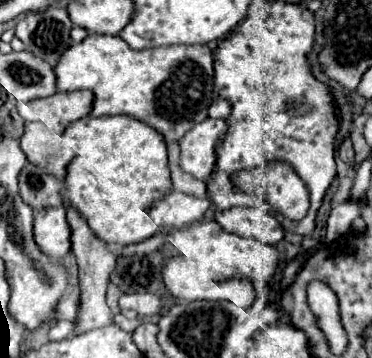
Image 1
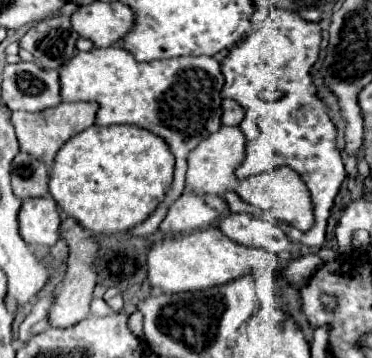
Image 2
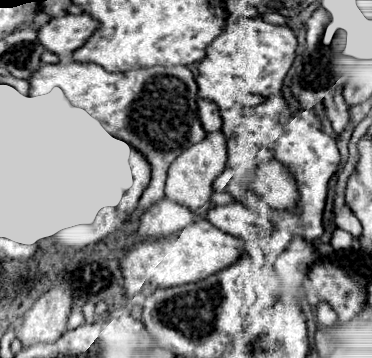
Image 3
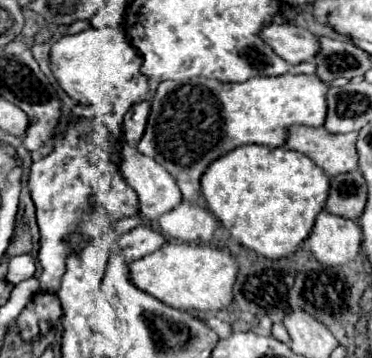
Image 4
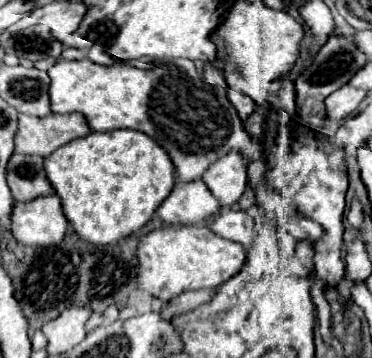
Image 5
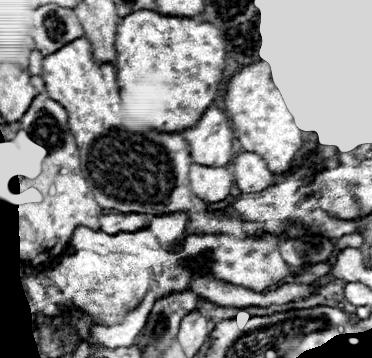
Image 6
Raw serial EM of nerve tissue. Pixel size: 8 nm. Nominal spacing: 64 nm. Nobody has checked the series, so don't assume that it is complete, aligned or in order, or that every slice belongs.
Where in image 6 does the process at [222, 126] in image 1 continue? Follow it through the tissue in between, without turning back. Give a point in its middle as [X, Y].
[212, 184]

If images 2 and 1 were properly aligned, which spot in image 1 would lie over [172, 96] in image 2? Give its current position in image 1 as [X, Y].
[163, 87]

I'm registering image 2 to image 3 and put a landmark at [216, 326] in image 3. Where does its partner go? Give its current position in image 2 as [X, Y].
[217, 333]

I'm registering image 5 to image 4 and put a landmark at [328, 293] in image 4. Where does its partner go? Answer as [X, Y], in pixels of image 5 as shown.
[51, 276]

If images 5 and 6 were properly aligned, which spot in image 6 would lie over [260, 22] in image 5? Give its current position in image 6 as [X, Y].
[87, 290]

